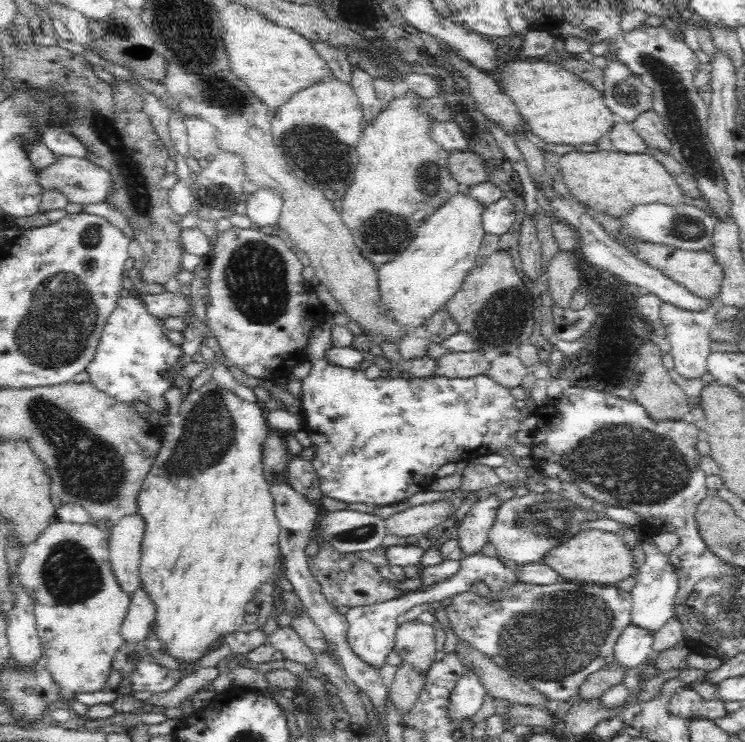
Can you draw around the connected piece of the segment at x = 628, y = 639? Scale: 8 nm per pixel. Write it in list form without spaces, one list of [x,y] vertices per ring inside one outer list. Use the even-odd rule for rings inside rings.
[[[630,625],[622,630],[622,634],[617,636],[613,648],[613,662],[622,670],[622,672],[630,672],[645,658],[652,655],[651,650],[652,635]]]

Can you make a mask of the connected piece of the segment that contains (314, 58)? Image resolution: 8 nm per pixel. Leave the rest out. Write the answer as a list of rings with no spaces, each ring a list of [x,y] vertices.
[[[231,3],[218,12],[222,24],[222,40],[228,54],[228,68],[251,94],[267,107],[278,108],[298,89],[306,88],[331,73],[322,63],[308,40],[266,21],[258,12]]]

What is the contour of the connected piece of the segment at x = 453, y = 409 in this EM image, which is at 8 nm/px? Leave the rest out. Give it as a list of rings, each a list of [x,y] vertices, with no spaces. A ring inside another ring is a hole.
[[[327,312],[324,318],[319,318],[318,322],[310,329],[310,334],[306,339],[306,346],[304,348],[305,359],[312,363],[311,371],[306,376],[301,385],[300,399],[299,399],[299,412],[303,418],[303,429],[308,433],[310,438],[310,448],[314,450],[312,458],[307,462],[310,463],[314,473],[318,476],[319,484],[321,485],[324,497],[336,502],[344,502],[344,504],[362,504],[362,506],[372,506],[372,508],[388,508],[388,506],[400,506],[402,502],[410,500],[414,494],[418,492],[425,492],[429,490],[431,483],[437,478],[436,471],[442,468],[448,462],[469,461],[470,459],[482,456],[483,454],[494,453],[502,448],[512,448],[514,456],[529,456],[529,448],[522,444],[516,443],[516,430],[520,424],[520,412],[514,408],[514,397],[510,394],[510,390],[506,390],[497,384],[494,384],[485,374],[476,376],[474,378],[466,377],[461,378],[409,378],[399,377],[396,379],[378,377],[375,379],[367,378],[364,375],[365,371],[359,368],[359,364],[364,359],[364,354],[354,348],[342,347],[338,348],[331,344],[331,328],[334,322],[339,318],[332,312]]]

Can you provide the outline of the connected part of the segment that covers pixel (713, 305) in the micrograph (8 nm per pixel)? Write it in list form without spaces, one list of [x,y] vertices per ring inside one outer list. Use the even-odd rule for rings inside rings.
[[[718,295],[714,299],[708,299],[708,304],[701,309],[680,309],[668,302],[660,302],[659,314],[671,344],[671,355],[673,356],[673,369],[686,380],[698,380],[706,374],[706,362],[710,351],[710,341],[707,339],[707,330],[715,321],[718,310],[722,308],[723,301]]]

